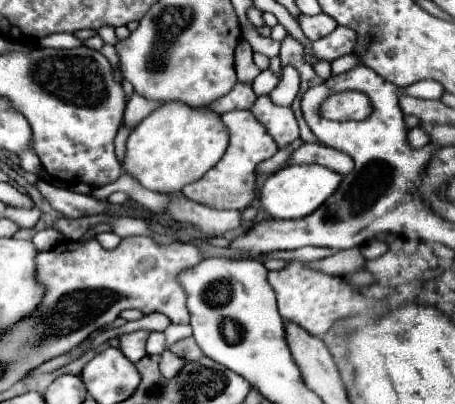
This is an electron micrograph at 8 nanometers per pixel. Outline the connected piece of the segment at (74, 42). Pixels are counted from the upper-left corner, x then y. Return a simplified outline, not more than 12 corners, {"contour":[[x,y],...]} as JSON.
{"contour":[[50,34],[38,46],[76,48],[82,42],[74,34]]}

